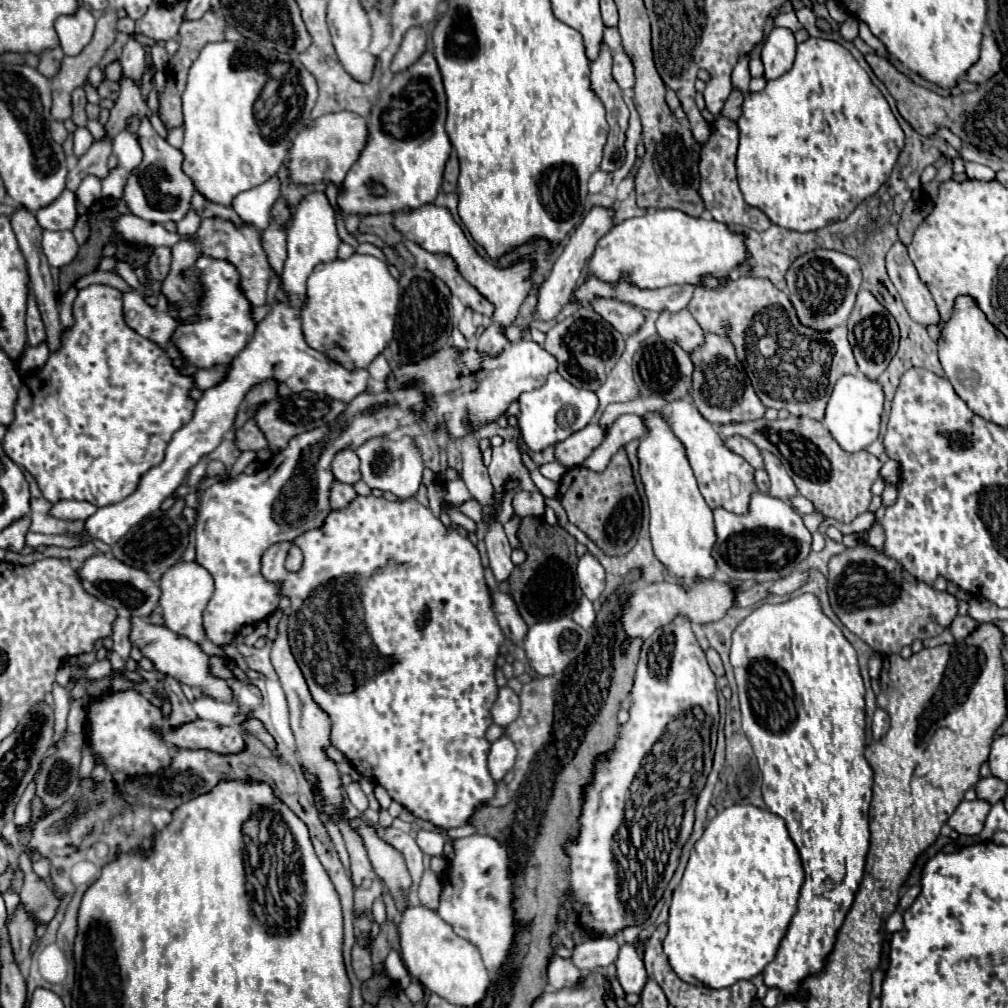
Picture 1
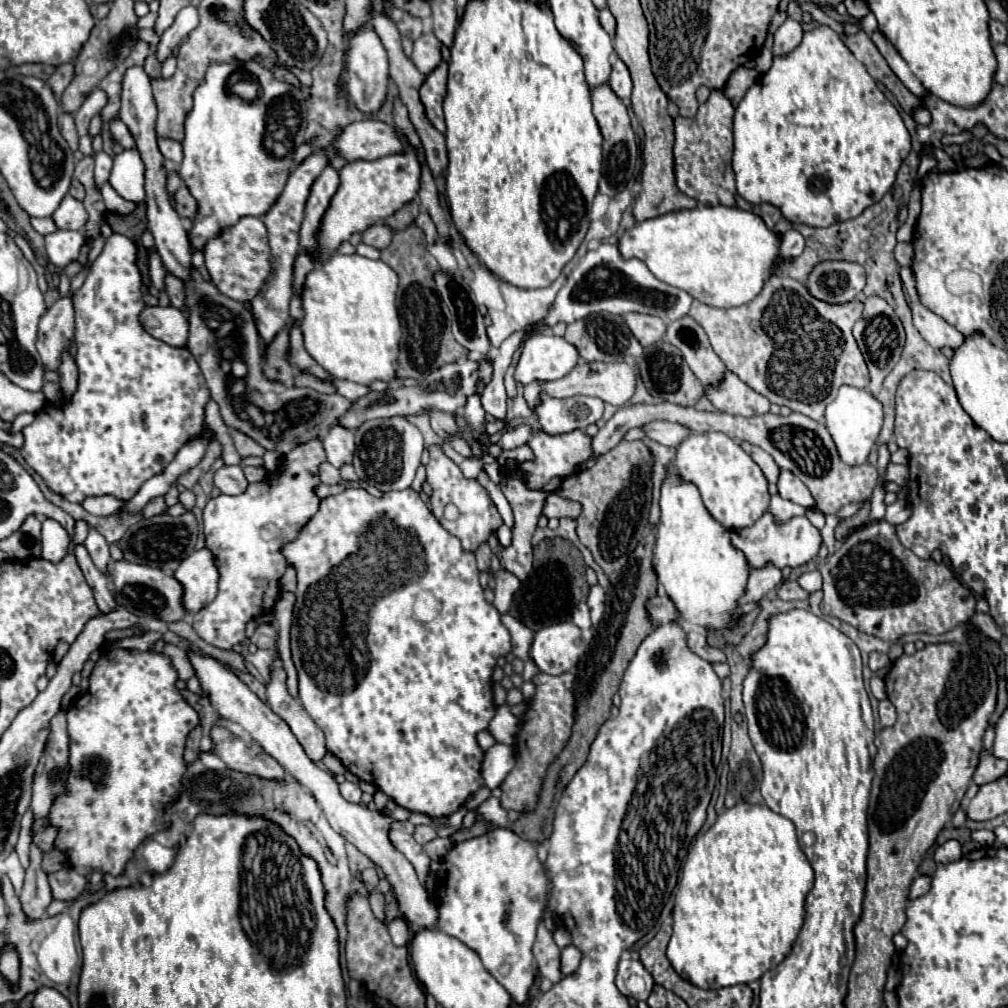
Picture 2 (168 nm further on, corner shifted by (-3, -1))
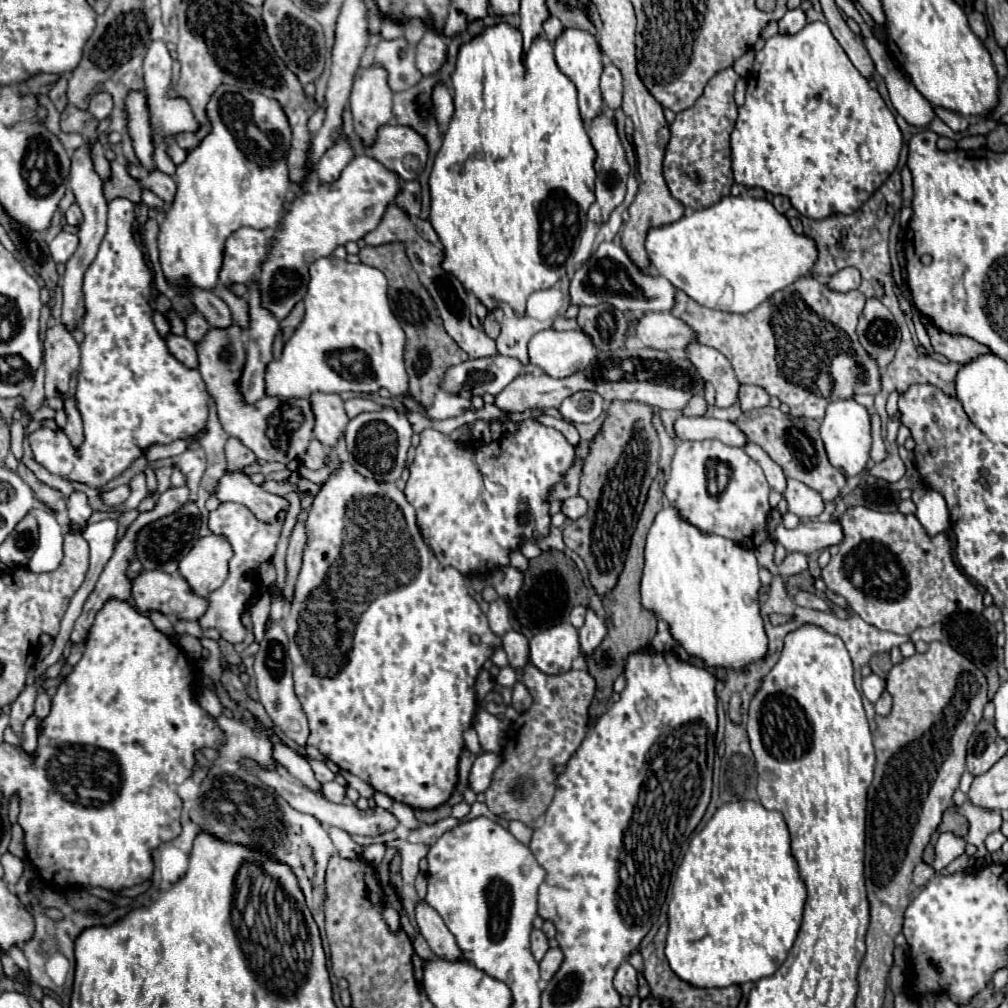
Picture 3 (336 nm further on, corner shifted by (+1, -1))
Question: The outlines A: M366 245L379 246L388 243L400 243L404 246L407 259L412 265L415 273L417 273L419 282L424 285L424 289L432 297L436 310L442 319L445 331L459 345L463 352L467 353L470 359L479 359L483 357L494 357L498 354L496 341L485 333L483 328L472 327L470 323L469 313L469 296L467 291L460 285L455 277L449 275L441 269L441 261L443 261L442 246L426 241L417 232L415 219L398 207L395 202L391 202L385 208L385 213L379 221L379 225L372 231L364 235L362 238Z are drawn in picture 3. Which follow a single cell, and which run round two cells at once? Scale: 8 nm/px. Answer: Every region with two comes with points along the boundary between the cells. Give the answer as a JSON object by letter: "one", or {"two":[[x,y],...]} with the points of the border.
{"A":"one"}

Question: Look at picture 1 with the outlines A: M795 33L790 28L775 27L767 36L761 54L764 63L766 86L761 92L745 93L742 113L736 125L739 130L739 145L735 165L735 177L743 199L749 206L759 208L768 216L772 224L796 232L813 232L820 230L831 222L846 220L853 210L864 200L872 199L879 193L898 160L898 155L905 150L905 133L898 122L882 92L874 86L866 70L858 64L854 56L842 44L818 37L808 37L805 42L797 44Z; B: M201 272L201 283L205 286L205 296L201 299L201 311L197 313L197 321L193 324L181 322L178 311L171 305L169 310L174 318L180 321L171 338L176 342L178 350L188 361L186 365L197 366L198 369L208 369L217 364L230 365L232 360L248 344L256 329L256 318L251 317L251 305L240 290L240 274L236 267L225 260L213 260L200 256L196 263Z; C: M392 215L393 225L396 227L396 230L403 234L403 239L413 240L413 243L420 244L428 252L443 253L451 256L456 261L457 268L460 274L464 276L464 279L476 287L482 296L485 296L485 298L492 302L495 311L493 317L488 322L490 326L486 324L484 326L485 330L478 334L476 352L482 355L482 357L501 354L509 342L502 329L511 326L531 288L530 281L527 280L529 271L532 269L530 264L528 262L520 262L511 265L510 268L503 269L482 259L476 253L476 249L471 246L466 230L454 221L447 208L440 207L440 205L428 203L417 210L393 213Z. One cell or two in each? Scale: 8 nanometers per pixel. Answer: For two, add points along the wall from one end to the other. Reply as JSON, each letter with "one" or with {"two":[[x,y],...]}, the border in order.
{"A":{"two":[[797,44],[791,66],[781,75],[766,81]]},"B":"one","C":"one"}

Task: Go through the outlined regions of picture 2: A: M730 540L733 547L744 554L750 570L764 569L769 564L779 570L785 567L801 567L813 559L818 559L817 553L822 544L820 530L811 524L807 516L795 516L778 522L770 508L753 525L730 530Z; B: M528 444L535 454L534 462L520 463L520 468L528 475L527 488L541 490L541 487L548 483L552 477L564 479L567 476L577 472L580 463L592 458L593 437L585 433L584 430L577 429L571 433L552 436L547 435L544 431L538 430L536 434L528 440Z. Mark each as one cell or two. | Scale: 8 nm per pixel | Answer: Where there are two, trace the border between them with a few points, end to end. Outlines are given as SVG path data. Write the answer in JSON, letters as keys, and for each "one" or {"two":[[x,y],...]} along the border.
{"A":"one","B":"one"}

